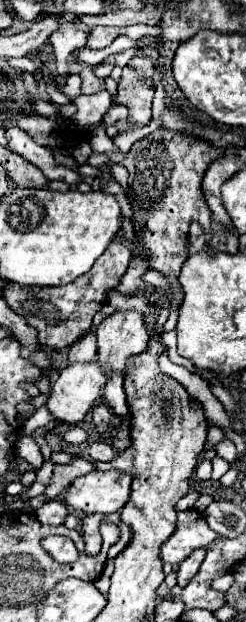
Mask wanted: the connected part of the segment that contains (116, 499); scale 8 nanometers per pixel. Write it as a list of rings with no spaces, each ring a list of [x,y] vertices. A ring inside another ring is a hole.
[[[92,470],[90,474],[76,478],[62,498],[84,514],[112,514],[120,512],[130,500],[130,484],[132,476],[118,470]]]

